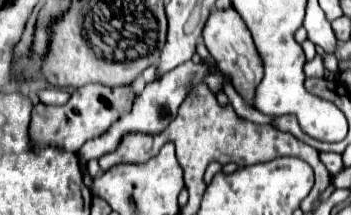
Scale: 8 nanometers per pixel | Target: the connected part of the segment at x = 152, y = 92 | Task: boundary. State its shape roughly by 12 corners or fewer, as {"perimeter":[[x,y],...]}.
{"perimeter":[[184,62],[134,96],[106,134],[86,142],[88,162],[118,148],[126,134],[158,134],[198,82],[212,92],[226,78]]}

